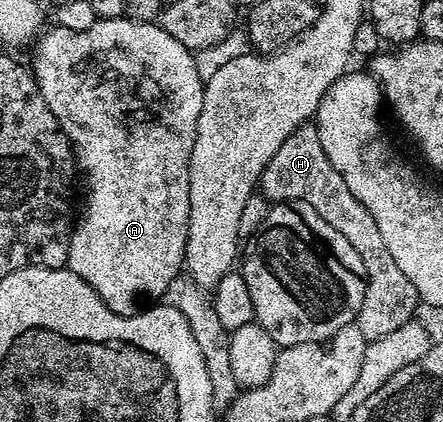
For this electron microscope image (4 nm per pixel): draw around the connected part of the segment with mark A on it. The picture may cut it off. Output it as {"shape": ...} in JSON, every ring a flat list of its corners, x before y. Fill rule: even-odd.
{"shape":[[127,18,97,19,96,24,90,26,90,30,81,32,52,26,49,32,44,30,39,33,35,44,36,49,32,52,32,60,30,59,30,71,36,77,36,84,40,88,46,106,50,106,54,118,72,141,74,159,79,171,81,173,84,171,84,184,88,187,88,193,84,196,84,217,81,220,79,217,75,221,68,237,67,267,78,278,86,281,100,295,102,302,110,310,114,310,119,316,131,316,145,302,159,301,164,295,166,286,170,286,170,282,174,282,174,278,181,275,185,267,184,251,188,241,188,219,192,205,188,167,194,150,198,114,202,114,205,81,198,78,195,55,189,52,186,46,182,46,182,42,174,42,174,38,170,38,170,34,166,34,166,30,156,22,141,22]]}

